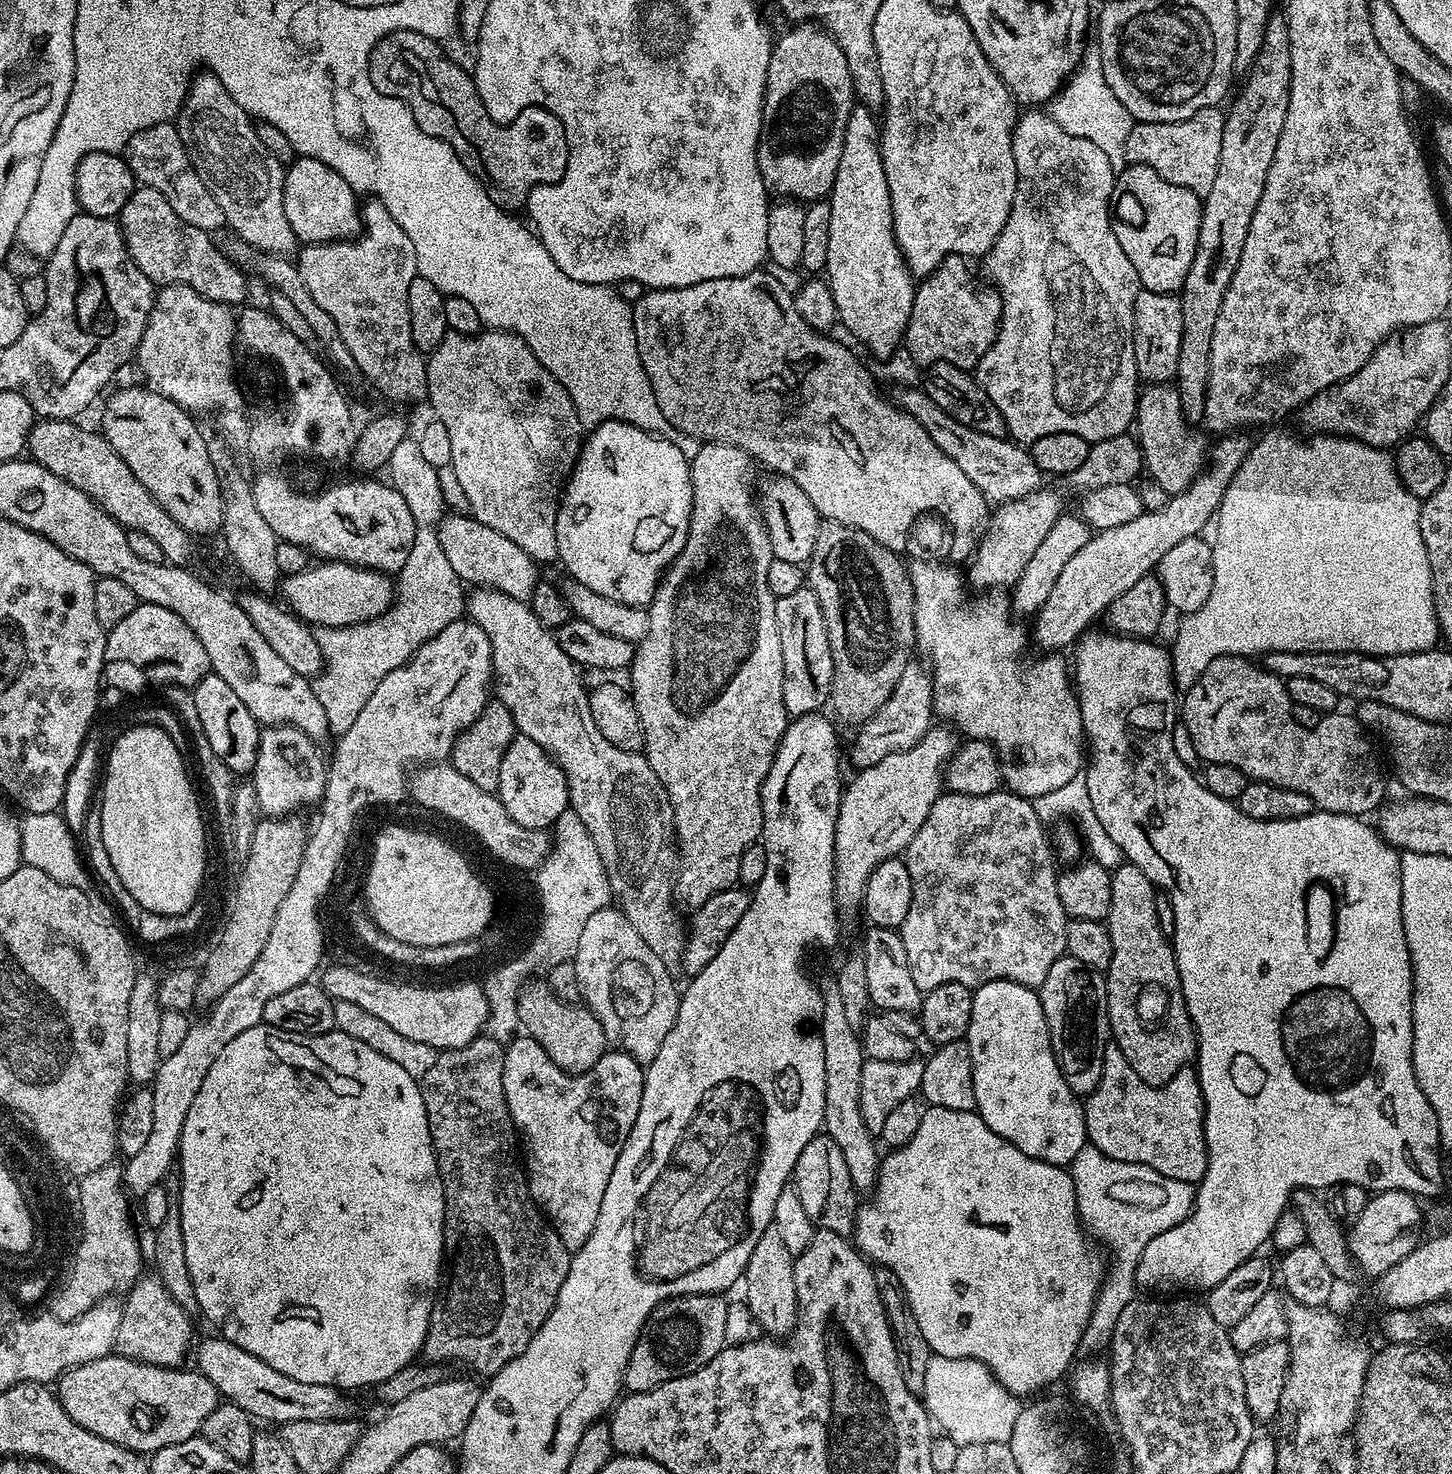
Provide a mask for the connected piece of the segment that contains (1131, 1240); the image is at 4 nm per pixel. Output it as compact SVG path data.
M1091 1146L1083 1148L1072 1159L1070 1171L1080 1222L1101 1245L1108 1244L1107 1255L1110 1257L1104 1282L1080 1338L1081 1349L1092 1352L1088 1354L1096 1354L1103 1344L1105 1347L1111 1341L1118 1314L1122 1314L1122 1310L1137 1295L1138 1288L1134 1283L1136 1267L1142 1250L1146 1250L1146 1242L1150 1242L1150 1238L1158 1238L1162 1230L1178 1226L1178 1222L1192 1213L1196 1190L1191 1184L1158 1174L1158 1170L1150 1166L1112 1160L1102 1154L1102 1150Z

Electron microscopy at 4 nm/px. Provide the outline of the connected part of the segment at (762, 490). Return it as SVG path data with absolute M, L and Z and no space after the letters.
M775 474L769 477L769 480L759 481L758 503L760 517L764 520L770 538L773 557L782 562L807 565L809 558L814 554L814 538L818 538L818 526L822 518L818 510L814 510L814 502L806 498L798 482Z

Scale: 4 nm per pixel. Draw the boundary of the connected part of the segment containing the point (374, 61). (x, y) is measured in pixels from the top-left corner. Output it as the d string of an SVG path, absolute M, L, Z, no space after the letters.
M395 32L386 38L379 40L374 46L374 50L368 59L368 69L370 70L370 82L374 82L376 89L382 94L393 96L400 100L401 105L408 108L409 113L415 119L417 129L419 131L430 134L434 140L442 140L452 148L456 154L457 161L463 164L470 170L470 174L474 174L474 178L480 180L480 185L484 187L490 194L490 198L499 208L503 208L505 212L512 214L517 210L515 208L523 209L528 202L528 196L535 190L539 184L553 184L562 178L562 174L566 174L566 166L568 165L568 143L566 142L566 130L562 126L562 122L557 118L553 112L545 108L527 108L522 110L522 114L518 114L518 118L514 118L511 124L496 124L490 118L490 114L486 114L486 106L482 102L482 98L476 89L475 79L464 68L459 68L458 65L452 64L452 60L443 52L441 45L435 40L426 38L426 34L418 34L417 32Z

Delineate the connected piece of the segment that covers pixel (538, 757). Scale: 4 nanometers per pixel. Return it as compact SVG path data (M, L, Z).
M521 734L512 739L506 754L502 754L498 795L506 814L510 814L518 826L527 828L551 829L558 817L570 808L566 774L550 753L533 738Z

